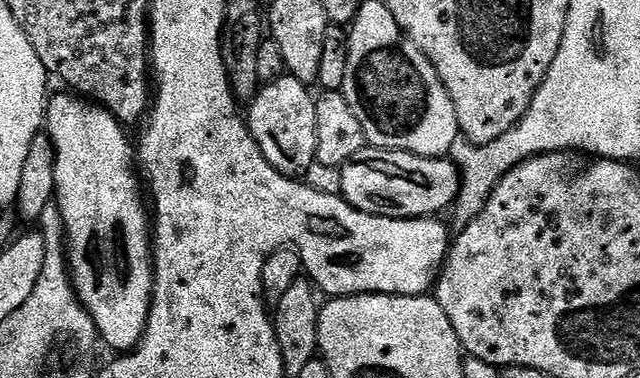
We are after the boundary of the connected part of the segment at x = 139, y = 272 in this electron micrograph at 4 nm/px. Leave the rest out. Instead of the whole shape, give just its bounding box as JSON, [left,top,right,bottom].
[45,91,154,354]

